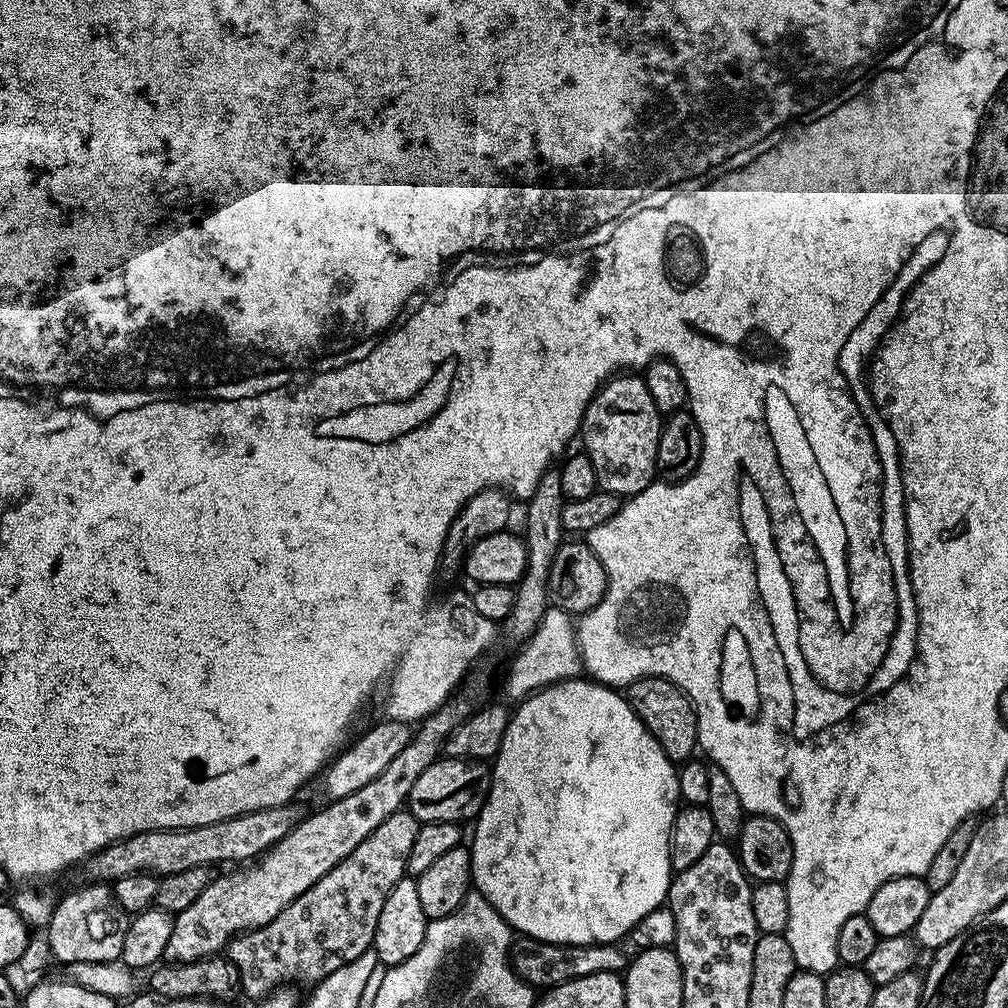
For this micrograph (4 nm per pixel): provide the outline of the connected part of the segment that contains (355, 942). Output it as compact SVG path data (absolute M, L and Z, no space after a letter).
M401 810L399 812L395 812L394 814L390 814L390 818L386 818L386 822L382 822L382 826L378 826L375 828L375 830L372 831L371 834L369 834L364 841L361 842L358 846L354 846L354 850L347 856L346 858L342 858L342 862L338 862L338 866L334 866L334 870L330 870L325 876L322 878L318 878L318 882L314 882L314 886L310 886L310 890L306 890L306 894L302 894L298 898L294 898L294 902L290 902L290 906L286 906L286 910L282 910L282 914L278 914L278 918L274 918L272 921L270 921L269 924L266 926L262 926L261 928L254 928L251 932L245 932L243 934L237 935L235 939L229 943L227 949L226 949L226 955L228 959L232 960L234 962L234 966L238 966L238 974L240 975L240 986L243 992L243 995L248 995L250 1000L252 1002L255 1002L257 1000L263 1000L265 996L268 996L270 993L272 993L273 988L278 988L284 985L287 985L289 982L296 982L292 980L305 980L306 983L308 983L308 986L315 985L317 982L325 980L326 977L328 977L330 974L334 974L334 970L338 970L342 966L346 966L350 962L354 962L354 958L358 958L360 955L362 955L363 952L369 951L369 949L372 948L372 939L374 938L374 934L376 933L376 927L378 926L378 914L382 914L382 902L385 898L390 894L390 890L394 890L394 886L398 881L405 879L407 870L408 870L408 859L410 858L410 850L414 846L414 838L418 838L418 830L420 829L421 823L419 820L414 819L412 816L412 813L407 810Z

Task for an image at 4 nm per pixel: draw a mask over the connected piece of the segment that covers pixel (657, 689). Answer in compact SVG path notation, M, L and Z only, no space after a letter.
M644 676L627 685L626 699L629 706L636 711L638 719L646 726L646 730L650 730L653 738L660 743L669 760L684 762L697 751L696 707L688 699L688 693L677 684L670 682L665 676Z

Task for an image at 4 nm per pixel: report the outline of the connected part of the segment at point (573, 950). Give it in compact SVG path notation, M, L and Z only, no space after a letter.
M520 938L512 945L510 963L512 969L532 985L533 989L543 990L562 986L562 982L574 982L574 978L587 978L589 974L623 973L630 959L629 953L614 944L551 944L545 940Z

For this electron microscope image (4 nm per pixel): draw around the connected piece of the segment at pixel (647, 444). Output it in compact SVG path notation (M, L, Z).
M617 374L611 380L604 381L595 398L588 403L584 412L582 425L582 440L584 436L583 451L594 462L596 483L601 489L621 498L629 498L646 490L653 483L657 475L656 451L660 437L662 413L654 406L654 398L650 398L650 390L646 390L646 382L640 374Z

